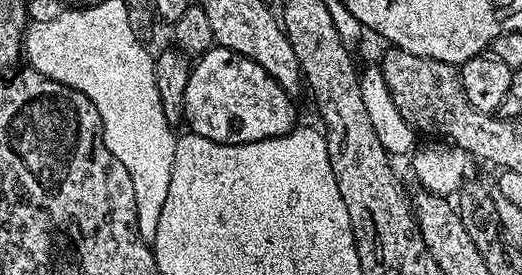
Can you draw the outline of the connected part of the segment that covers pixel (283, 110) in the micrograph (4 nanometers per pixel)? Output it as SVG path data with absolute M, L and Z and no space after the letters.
M211 47L194 61L185 87L184 116L194 135L218 144L248 144L283 136L296 127L292 93L286 92L257 62L228 48Z

